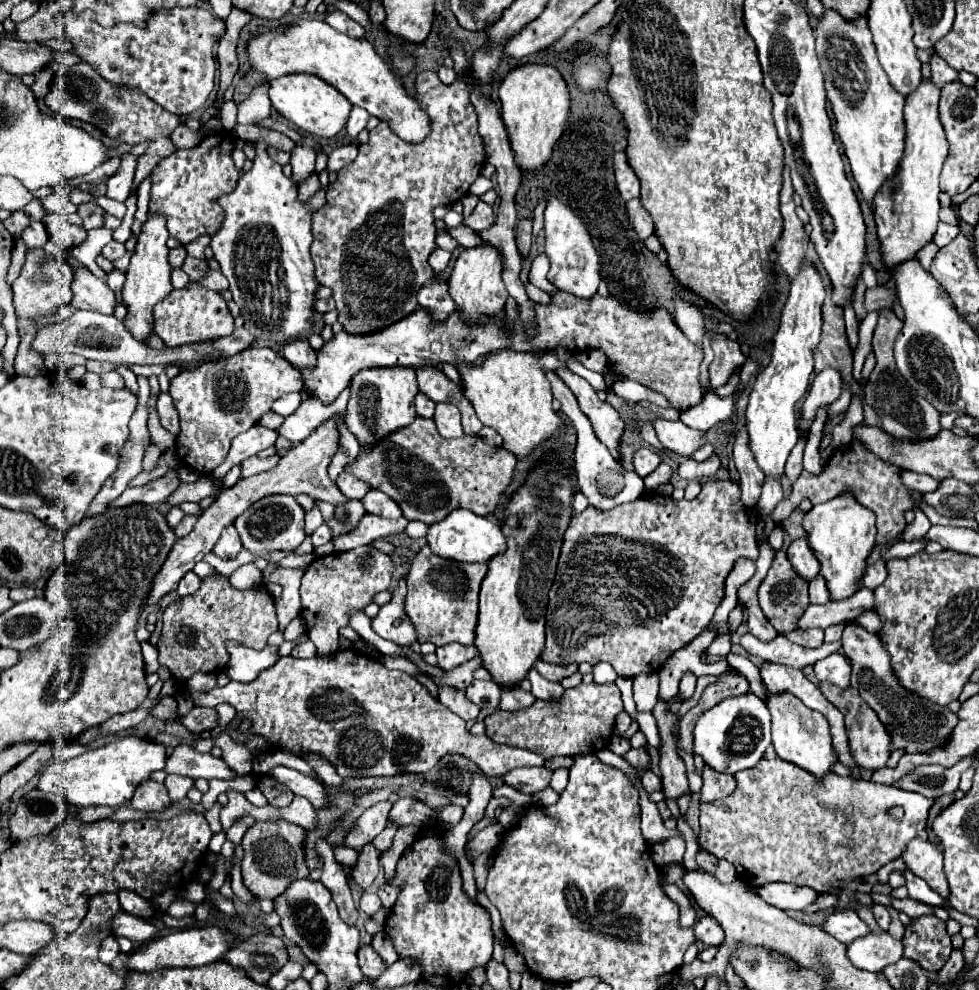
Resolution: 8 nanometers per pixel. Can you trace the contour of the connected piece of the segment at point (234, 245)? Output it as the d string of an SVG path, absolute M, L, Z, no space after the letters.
M256 142L254 166L240 176L236 188L230 194L218 198L218 204L224 210L224 222L212 236L210 248L222 266L222 274L230 282L232 298L240 306L240 312L244 312L244 328L256 338L256 346L270 346L272 350L280 350L280 346L288 344L290 340L306 338L314 332L316 316L320 316L320 312L314 310L320 284L316 282L314 262L310 258L310 244L314 240L312 216L324 206L324 202L324 188L320 188L308 202L300 202L298 186L282 172L282 166L266 154L264 142Z

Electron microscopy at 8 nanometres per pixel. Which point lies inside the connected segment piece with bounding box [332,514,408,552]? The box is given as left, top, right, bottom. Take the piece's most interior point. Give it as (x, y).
(370, 528)

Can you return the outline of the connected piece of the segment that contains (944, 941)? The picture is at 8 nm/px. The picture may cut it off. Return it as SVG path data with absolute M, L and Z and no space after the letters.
M926 914L910 918L910 924L904 928L904 956L916 960L926 970L940 970L952 952L952 940L944 920Z

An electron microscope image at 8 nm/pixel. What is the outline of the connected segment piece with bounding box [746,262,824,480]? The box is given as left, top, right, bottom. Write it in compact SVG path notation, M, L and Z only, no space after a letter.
M804 262L798 276L792 280L790 296L782 310L780 328L774 336L774 350L770 364L756 376L756 384L750 392L750 402L746 410L746 428L750 436L752 454L760 466L760 470L770 476L782 480L784 464L790 456L798 440L798 428L794 420L794 406L804 396L810 384L810 374L814 370L812 350L818 344L822 316L820 308L824 302L824 286L822 278L810 262Z

